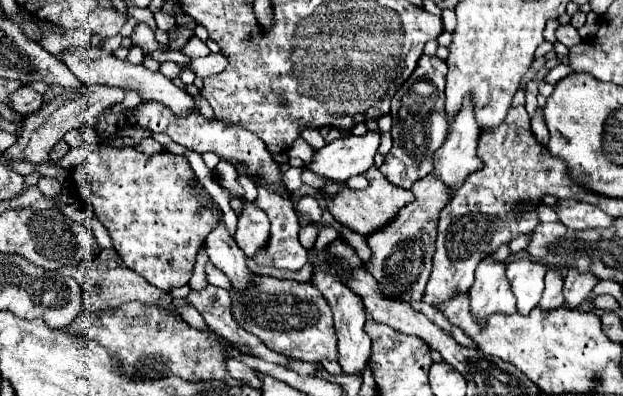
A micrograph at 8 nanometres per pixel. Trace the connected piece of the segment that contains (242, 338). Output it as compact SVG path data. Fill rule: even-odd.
M207 286L203 292L189 294L189 302L203 314L205 322L213 332L221 334L225 340L235 342L239 348L249 352L249 346L257 340L253 334L241 330L239 322L235 320L233 306L231 306L231 292L217 288L217 286Z

